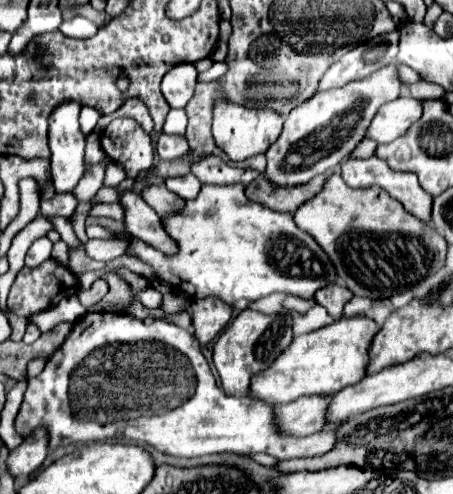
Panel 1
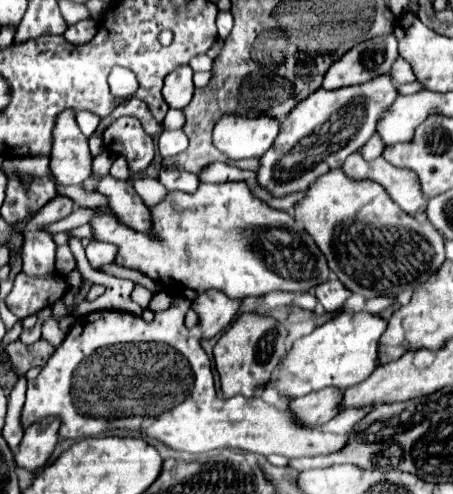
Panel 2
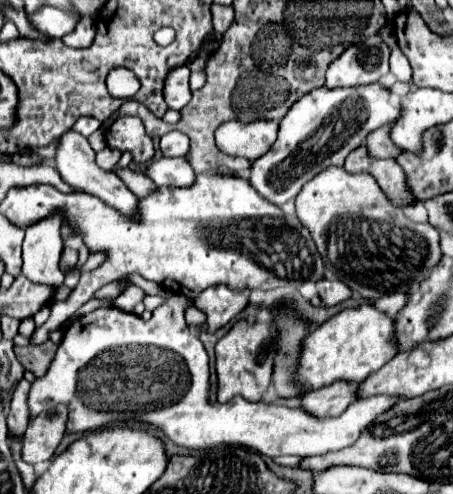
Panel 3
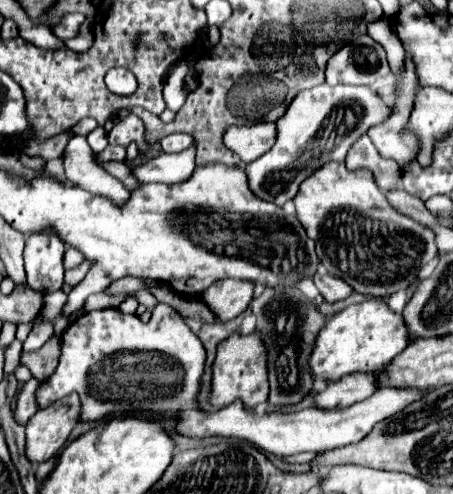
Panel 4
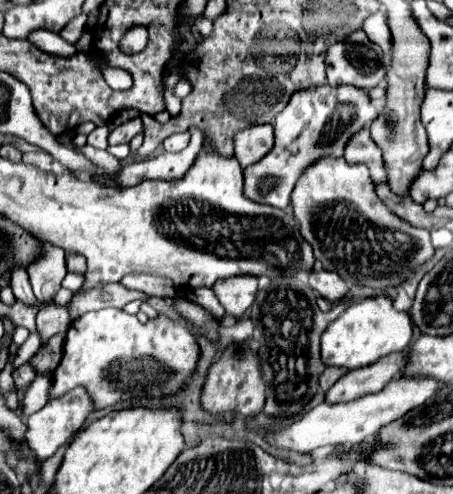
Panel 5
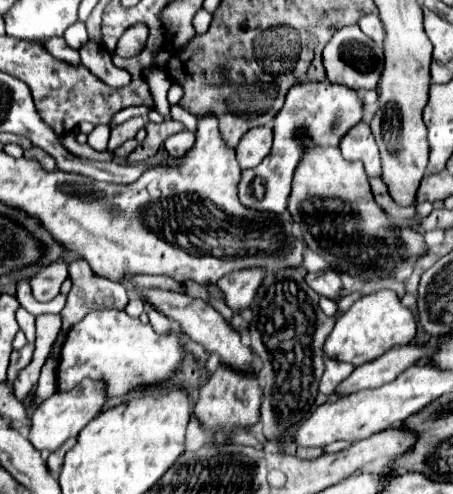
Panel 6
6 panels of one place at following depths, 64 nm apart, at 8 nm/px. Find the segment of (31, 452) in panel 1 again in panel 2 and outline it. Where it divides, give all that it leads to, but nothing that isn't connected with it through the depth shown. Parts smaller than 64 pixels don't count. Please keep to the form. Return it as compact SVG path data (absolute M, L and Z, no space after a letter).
M40 420L38 424L30 426L24 432L24 438L18 446L18 452L14 454L14 462L18 468L34 472L46 464L50 458L56 442L58 442L58 420Z

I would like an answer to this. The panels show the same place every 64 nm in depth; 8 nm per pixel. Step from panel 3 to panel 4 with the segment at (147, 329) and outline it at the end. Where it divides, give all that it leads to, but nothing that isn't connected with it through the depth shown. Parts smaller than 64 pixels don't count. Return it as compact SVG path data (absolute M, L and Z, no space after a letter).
M158 304L148 322L142 322L136 314L122 314L118 308L86 312L66 328L60 340L60 362L54 374L36 390L36 404L40 410L76 392L80 396L78 422L82 424L134 412L170 414L174 418L174 432L180 436L192 440L212 436L246 440L262 452L276 456L298 452L320 454L360 442L376 422L400 412L426 394L420 390L380 388L370 398L356 402L346 410L332 412L306 408L300 412L272 410L258 414L246 408L242 400L234 400L216 412L204 412L198 404L198 392L204 376L206 350L198 336L188 328L182 314L168 304Z

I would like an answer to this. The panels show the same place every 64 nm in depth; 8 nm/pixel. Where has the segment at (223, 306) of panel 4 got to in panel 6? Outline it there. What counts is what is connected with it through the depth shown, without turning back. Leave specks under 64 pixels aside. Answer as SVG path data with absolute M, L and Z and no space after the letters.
M252 268L248 272L232 272L232 276L224 276L224 280L218 280L216 286L220 288L224 302L230 306L230 310L240 314L250 308L262 276L264 272L260 272L260 268Z

